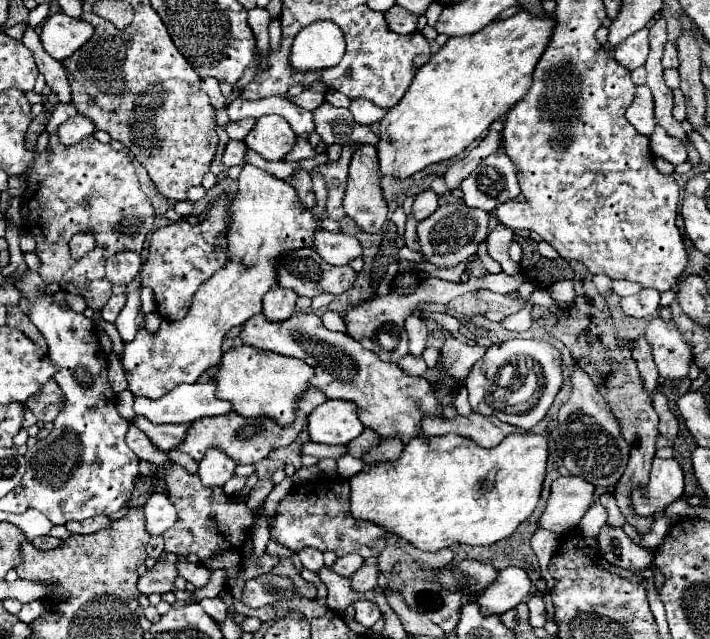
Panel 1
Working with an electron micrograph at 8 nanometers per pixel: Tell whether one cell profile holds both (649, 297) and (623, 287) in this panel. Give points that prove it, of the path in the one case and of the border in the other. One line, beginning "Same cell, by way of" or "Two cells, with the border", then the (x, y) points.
Two cells, with the border (622, 297), (634, 296), (635, 294), (638, 294), (644, 287)

